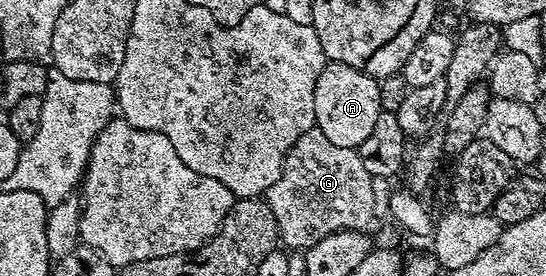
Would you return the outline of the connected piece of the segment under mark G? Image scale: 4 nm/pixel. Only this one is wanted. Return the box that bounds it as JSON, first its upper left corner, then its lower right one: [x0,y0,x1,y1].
[267,130,377,252]

